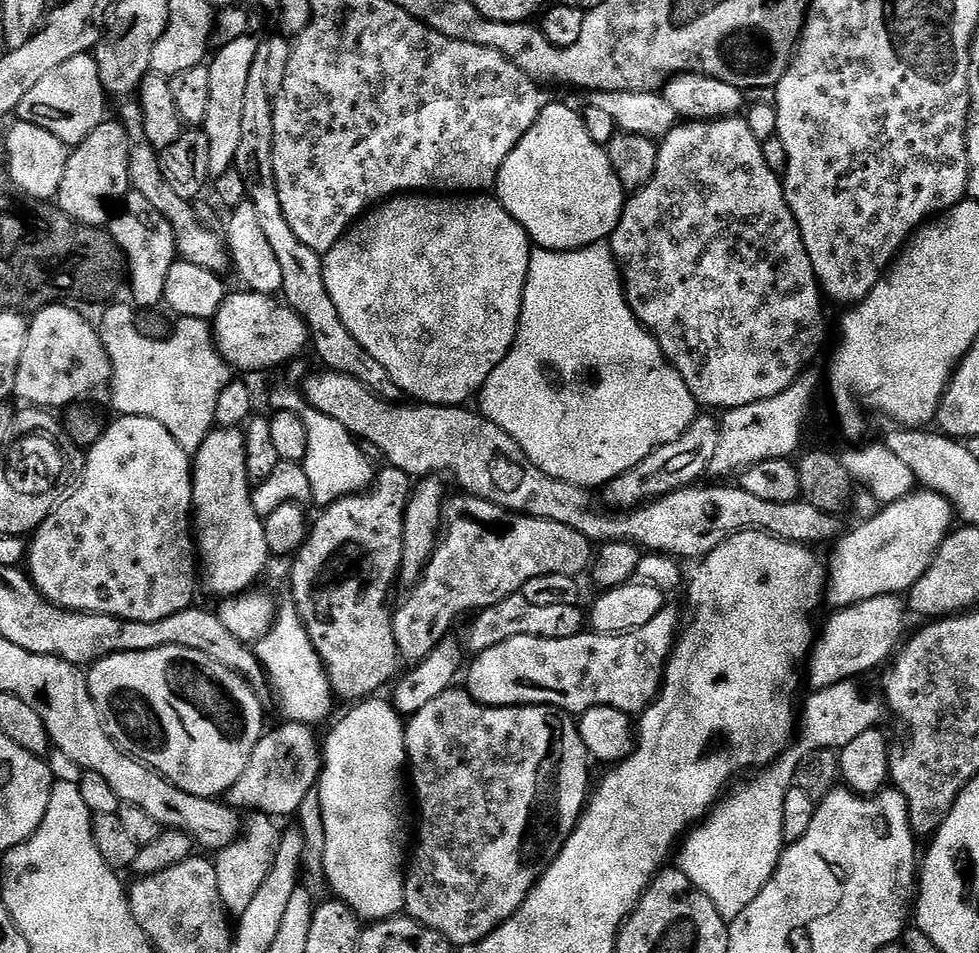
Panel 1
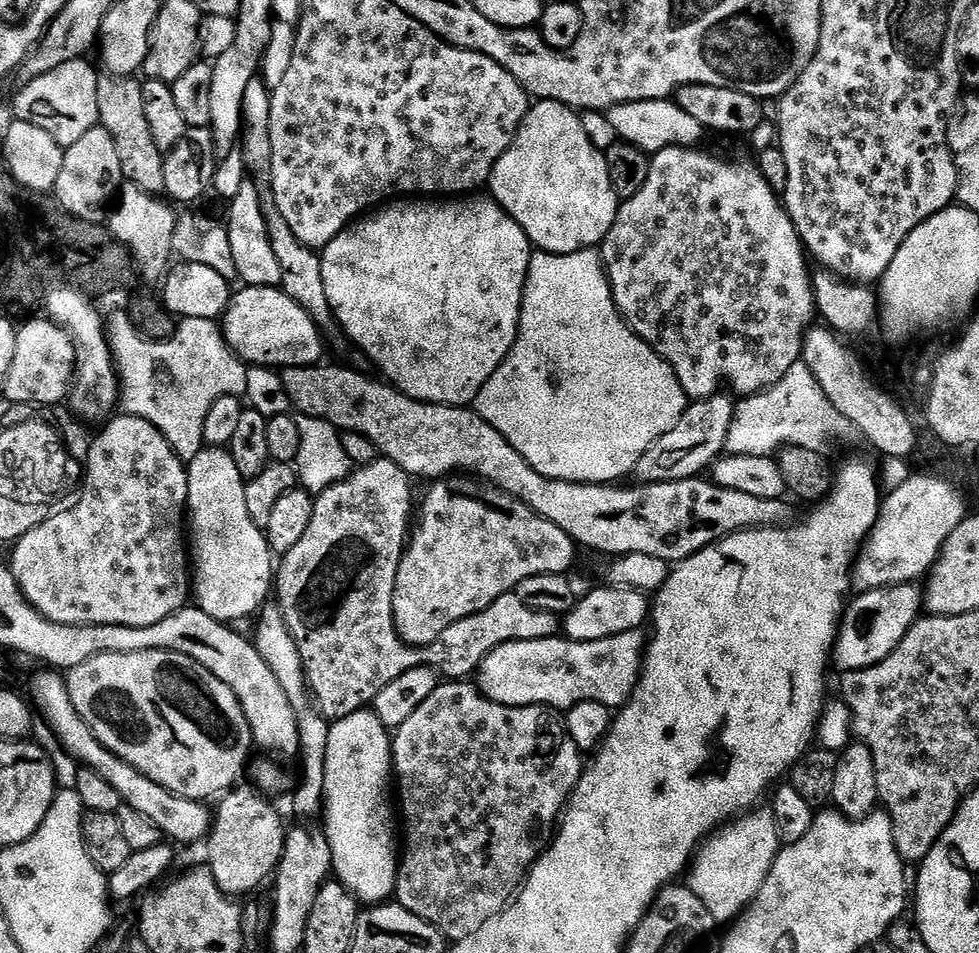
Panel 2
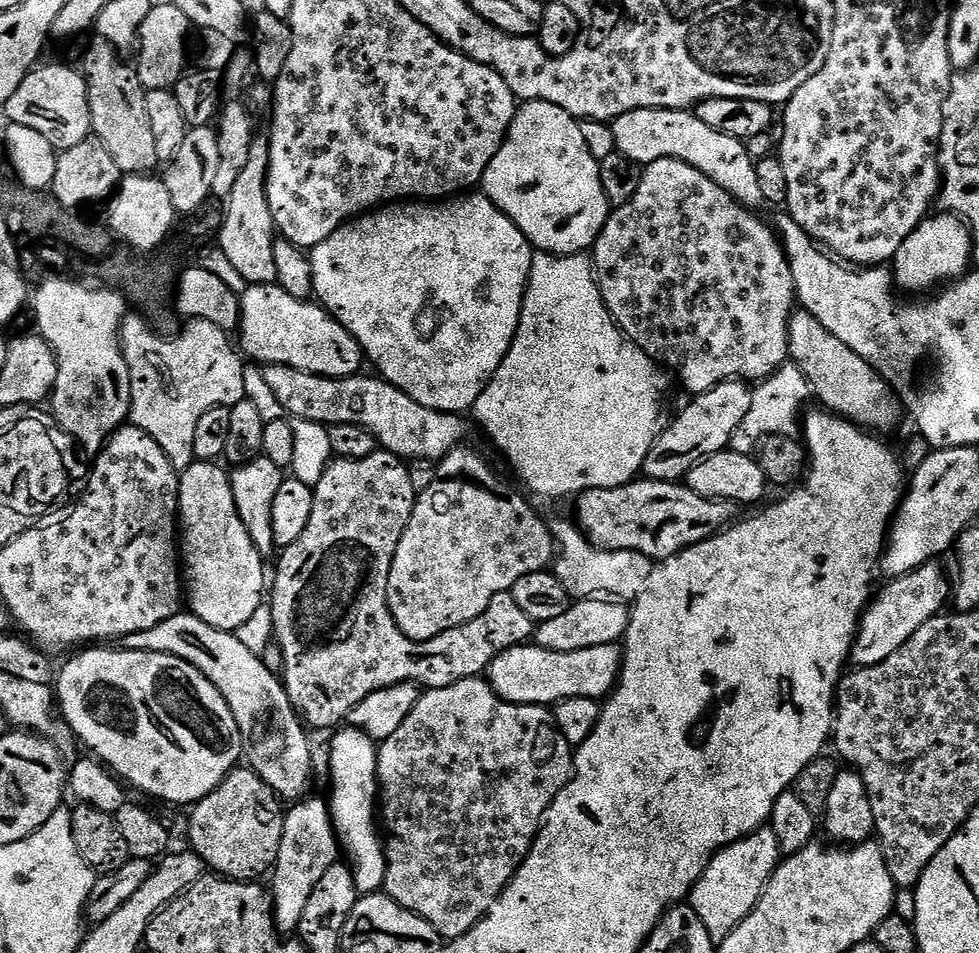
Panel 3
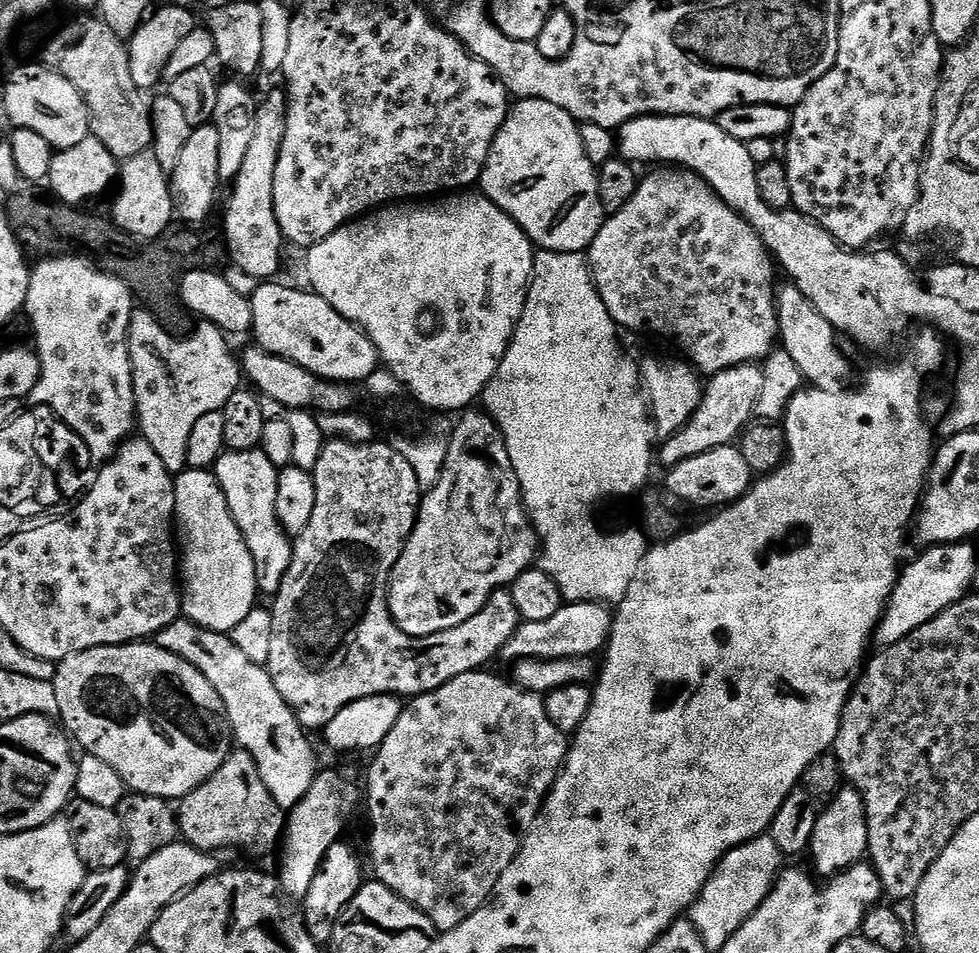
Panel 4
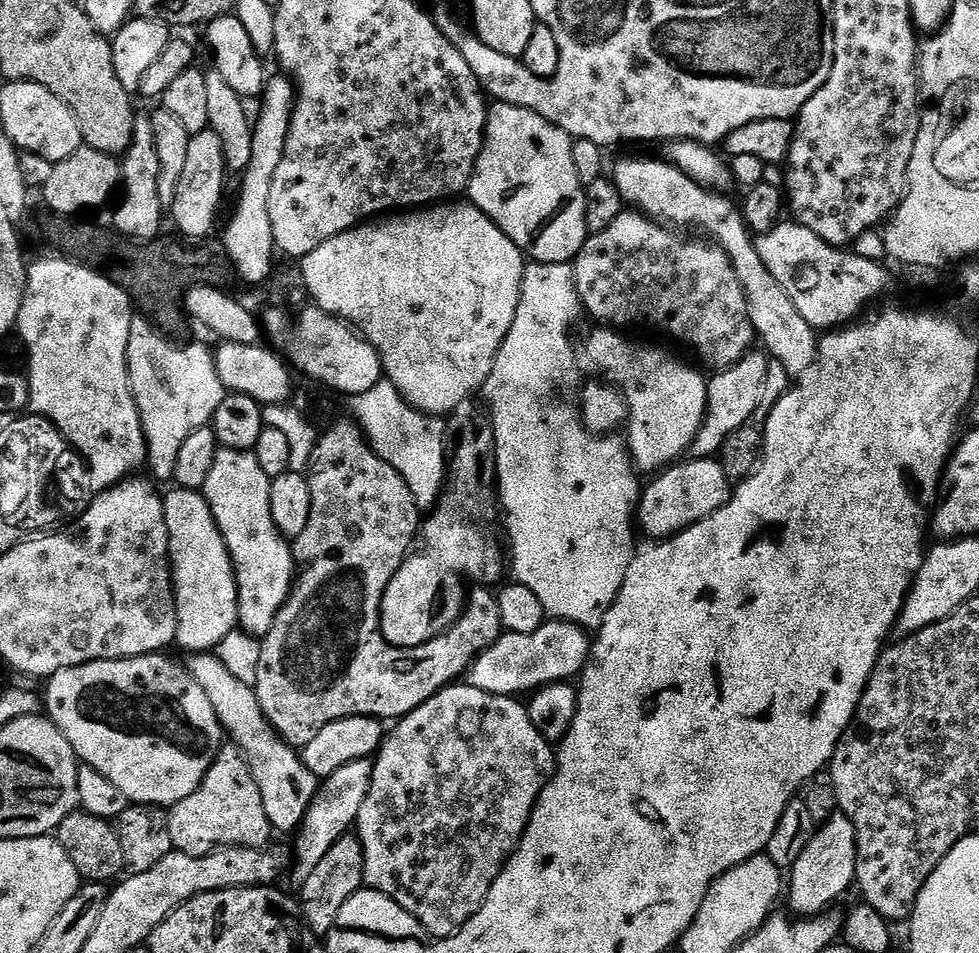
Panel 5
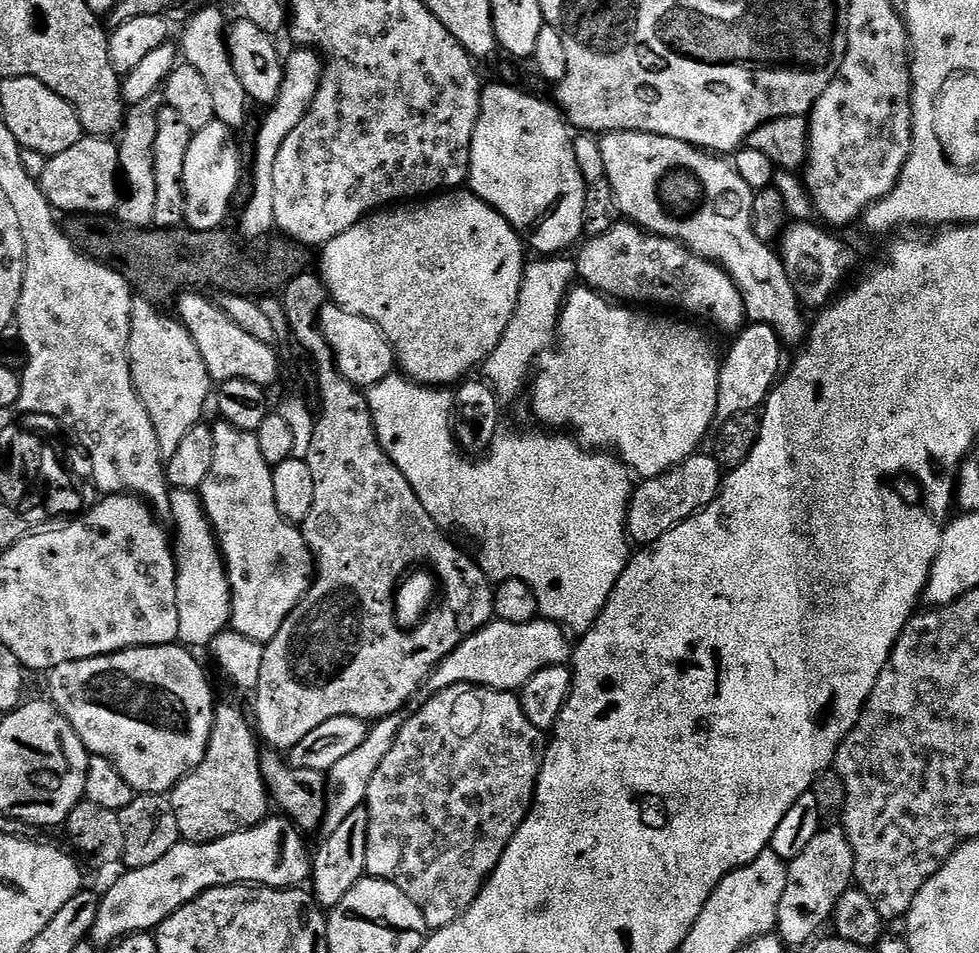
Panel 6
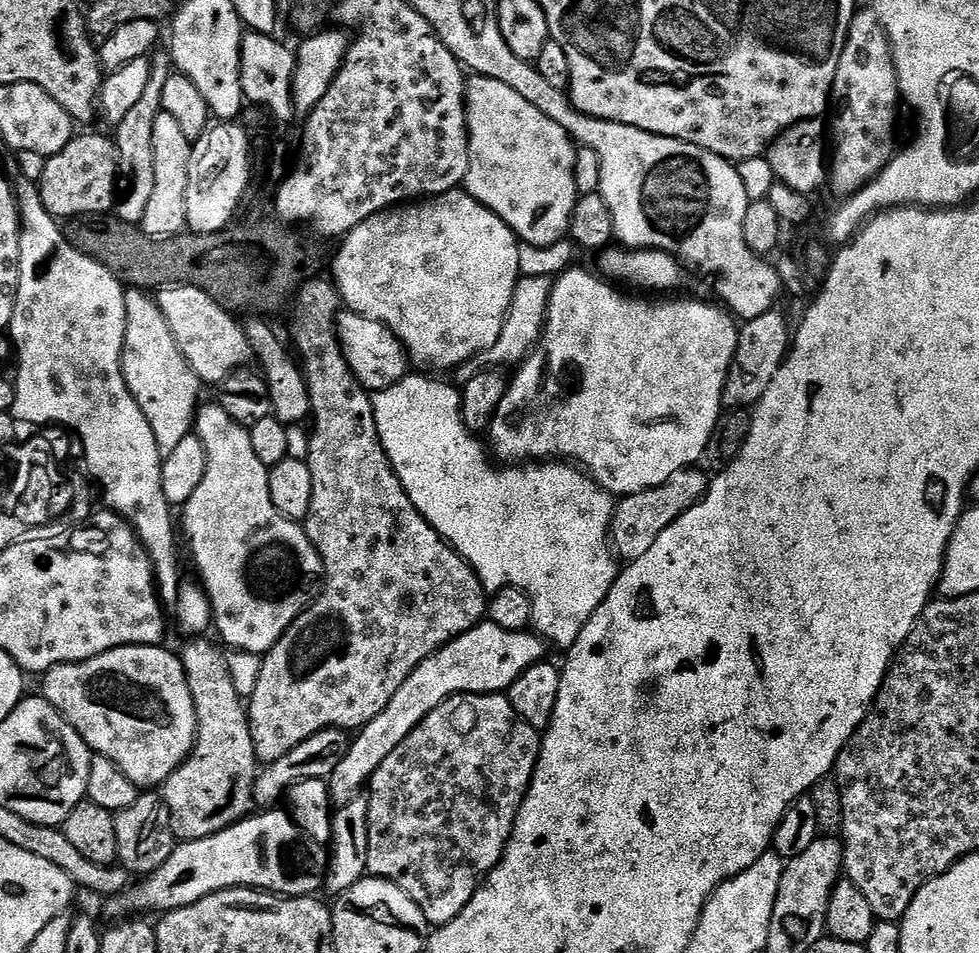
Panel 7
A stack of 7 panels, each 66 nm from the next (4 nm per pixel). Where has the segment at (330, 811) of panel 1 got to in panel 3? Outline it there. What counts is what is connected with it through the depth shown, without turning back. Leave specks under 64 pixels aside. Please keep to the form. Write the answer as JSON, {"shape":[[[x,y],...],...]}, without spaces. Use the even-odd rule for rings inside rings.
{"shape":[[[345,728],[345,732],[335,733],[332,753],[328,756],[332,767],[332,825],[336,827],[336,835],[354,874],[357,893],[376,894],[383,889],[388,869],[386,844],[378,827],[378,744],[358,728]]]}

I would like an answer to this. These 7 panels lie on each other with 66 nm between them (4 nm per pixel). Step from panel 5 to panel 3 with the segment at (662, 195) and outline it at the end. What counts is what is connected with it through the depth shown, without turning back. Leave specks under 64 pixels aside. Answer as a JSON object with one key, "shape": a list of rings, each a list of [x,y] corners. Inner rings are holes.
{"shape":[[[803,310],[792,313],[788,324],[788,354],[791,363],[797,364],[806,374],[809,389],[821,400],[829,413],[855,422],[865,430],[885,434],[900,424],[902,405],[891,384],[871,368],[865,360],[858,358],[846,342],[834,338],[814,314]]]}

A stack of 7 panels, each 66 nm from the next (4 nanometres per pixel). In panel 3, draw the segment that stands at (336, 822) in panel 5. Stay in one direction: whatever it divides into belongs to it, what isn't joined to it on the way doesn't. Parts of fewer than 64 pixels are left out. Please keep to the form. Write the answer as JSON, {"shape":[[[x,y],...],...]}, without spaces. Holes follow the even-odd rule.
{"shape":[[[301,799],[285,811],[282,826],[282,846],[278,846],[278,858],[270,873],[270,895],[274,901],[276,930],[281,934],[292,934],[299,929],[306,902],[322,874],[330,870],[341,859],[342,845],[332,825],[332,810],[327,799]]]}

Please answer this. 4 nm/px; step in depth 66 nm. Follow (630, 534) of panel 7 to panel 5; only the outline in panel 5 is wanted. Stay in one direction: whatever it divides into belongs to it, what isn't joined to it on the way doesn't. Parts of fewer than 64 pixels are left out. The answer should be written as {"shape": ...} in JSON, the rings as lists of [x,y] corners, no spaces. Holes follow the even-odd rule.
{"shape":[[[684,458],[663,469],[652,485],[640,494],[638,528],[649,541],[659,542],[694,526],[702,518],[714,514],[732,498],[734,480],[729,469],[716,458]]]}

